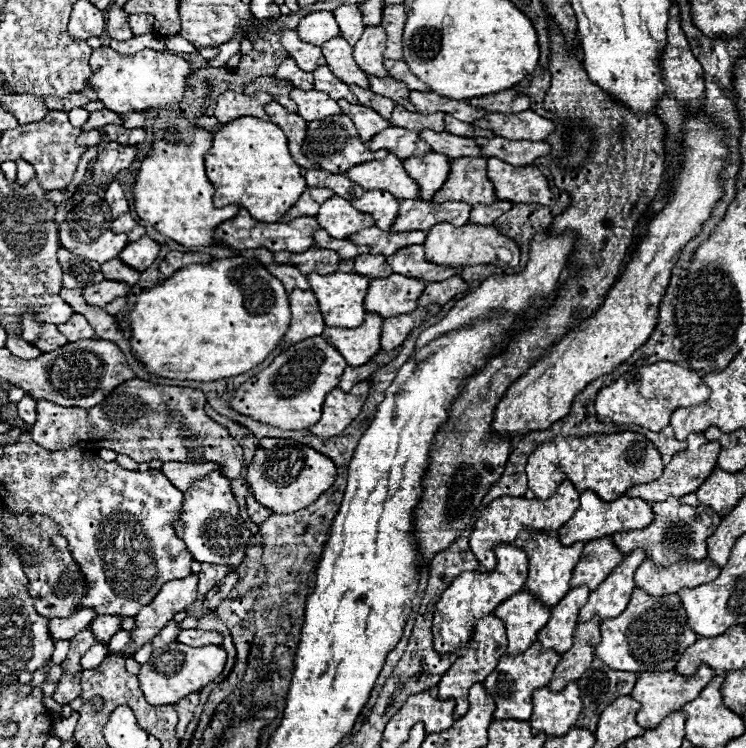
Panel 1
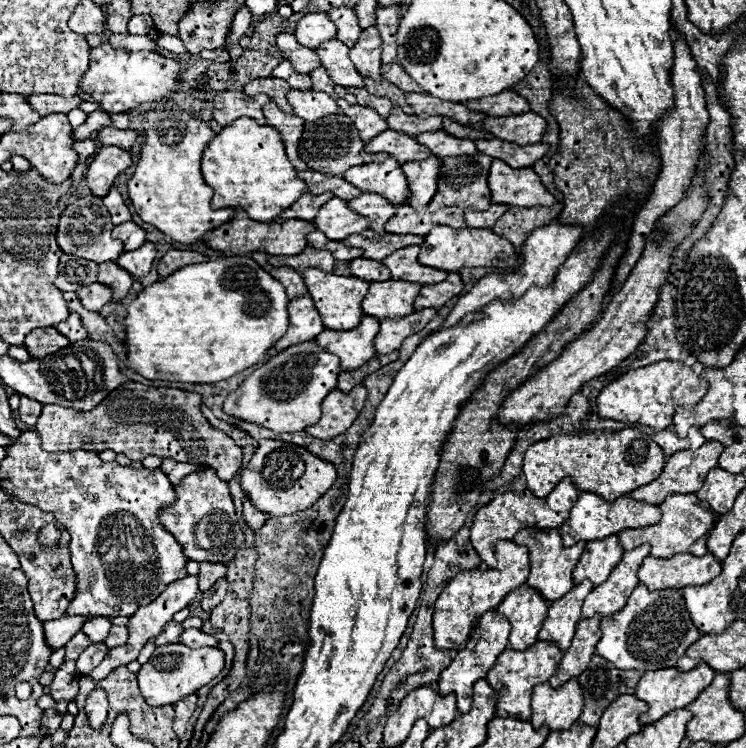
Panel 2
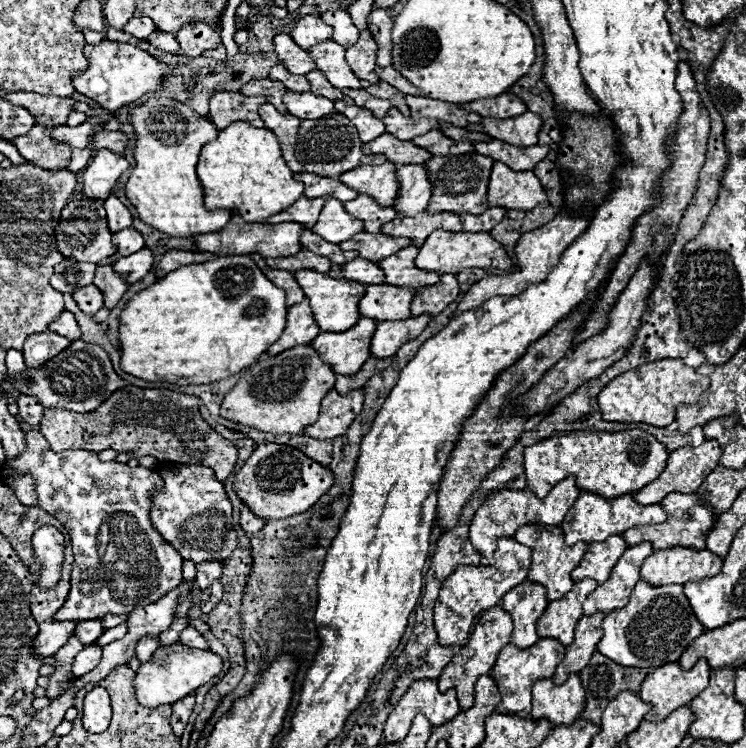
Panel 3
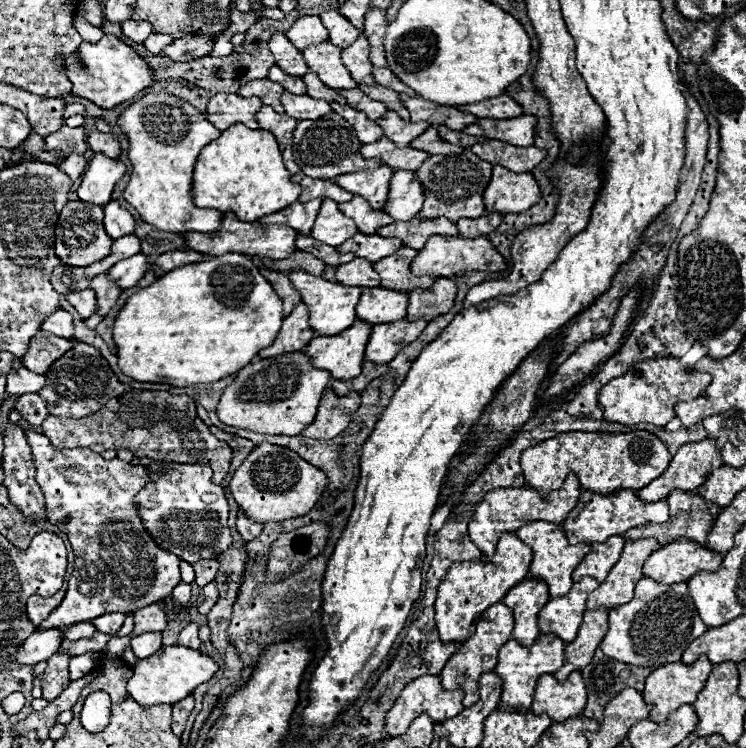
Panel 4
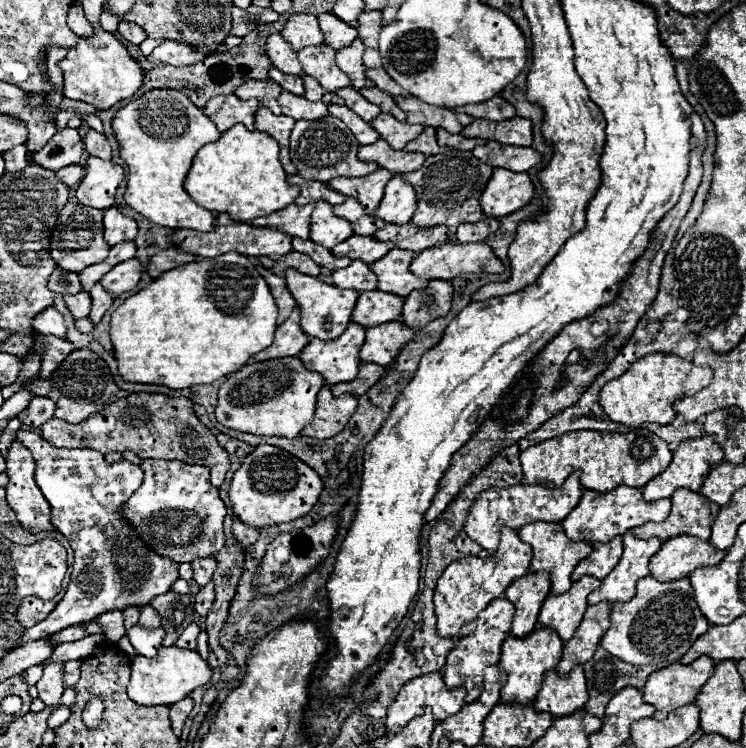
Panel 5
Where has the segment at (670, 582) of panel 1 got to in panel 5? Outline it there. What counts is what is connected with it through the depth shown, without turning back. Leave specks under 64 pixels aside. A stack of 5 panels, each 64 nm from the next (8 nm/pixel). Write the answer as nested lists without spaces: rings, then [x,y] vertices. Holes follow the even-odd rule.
[[[674,536],[666,540],[662,548],[650,560],[650,576],[660,582],[678,580],[682,576],[692,574],[698,566],[716,566],[724,560],[726,552],[718,550],[706,540],[696,536]]]

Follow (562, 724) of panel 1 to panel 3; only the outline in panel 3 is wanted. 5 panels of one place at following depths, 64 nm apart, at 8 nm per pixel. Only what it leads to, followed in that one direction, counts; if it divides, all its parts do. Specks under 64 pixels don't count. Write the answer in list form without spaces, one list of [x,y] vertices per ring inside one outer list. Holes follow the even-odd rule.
[[[578,674],[568,676],[564,686],[542,678],[532,688],[532,718],[546,718],[554,726],[572,724],[584,710],[584,688]]]

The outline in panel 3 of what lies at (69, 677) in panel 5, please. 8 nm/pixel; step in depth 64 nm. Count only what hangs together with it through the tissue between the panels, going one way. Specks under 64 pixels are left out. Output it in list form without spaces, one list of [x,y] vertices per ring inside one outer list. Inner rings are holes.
[[[86,646],[82,652],[76,654],[76,658],[72,662],[72,674],[76,678],[84,676],[92,668],[96,668],[96,664],[100,662],[100,656],[102,656],[102,648],[100,646]]]

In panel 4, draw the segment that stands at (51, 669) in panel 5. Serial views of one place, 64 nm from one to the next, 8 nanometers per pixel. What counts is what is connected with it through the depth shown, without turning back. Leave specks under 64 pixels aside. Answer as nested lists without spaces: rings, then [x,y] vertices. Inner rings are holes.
[[[54,654],[50,660],[48,660],[48,666],[46,666],[46,672],[42,674],[40,678],[40,684],[42,684],[42,698],[52,702],[54,698],[58,698],[62,694],[62,690],[70,684],[68,680],[68,656],[64,654]]]

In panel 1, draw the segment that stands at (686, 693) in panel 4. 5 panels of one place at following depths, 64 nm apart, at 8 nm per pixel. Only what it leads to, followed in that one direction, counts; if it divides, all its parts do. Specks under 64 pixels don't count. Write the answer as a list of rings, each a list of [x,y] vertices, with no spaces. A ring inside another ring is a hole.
[[[702,664],[690,678],[680,676],[680,674],[674,672],[674,670],[672,670],[672,672],[644,672],[644,674],[638,678],[638,682],[636,682],[636,686],[634,686],[632,694],[630,694],[634,700],[638,700],[638,702],[642,704],[642,710],[636,714],[638,724],[640,724],[644,730],[656,728],[664,716],[668,716],[668,714],[680,710],[686,702],[694,700],[694,698],[712,682],[714,676],[716,676],[716,672],[714,672],[708,664]]]

